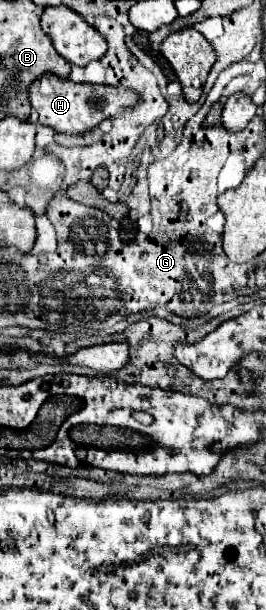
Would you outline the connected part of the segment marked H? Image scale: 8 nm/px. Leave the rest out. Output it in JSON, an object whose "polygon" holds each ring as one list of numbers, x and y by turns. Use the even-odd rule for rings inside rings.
{"polygon":[[52,74,36,80,30,86,30,102,38,112,38,122,54,128,62,134,82,134,92,130,104,118,120,114,124,108,132,108,138,102,136,92,126,88,102,86,102,84,74,84,72,80,60,80]]}

